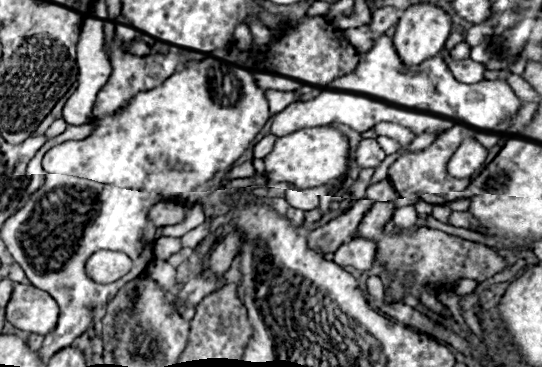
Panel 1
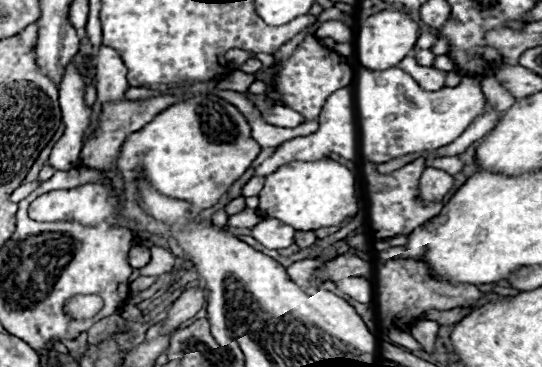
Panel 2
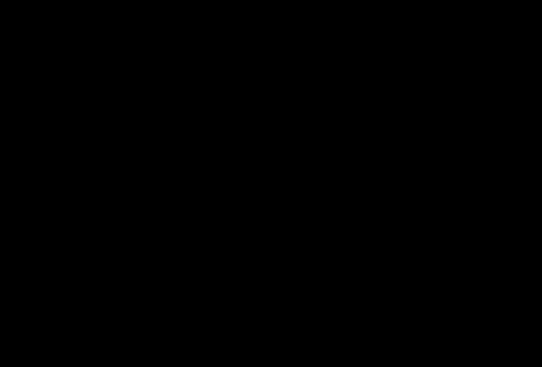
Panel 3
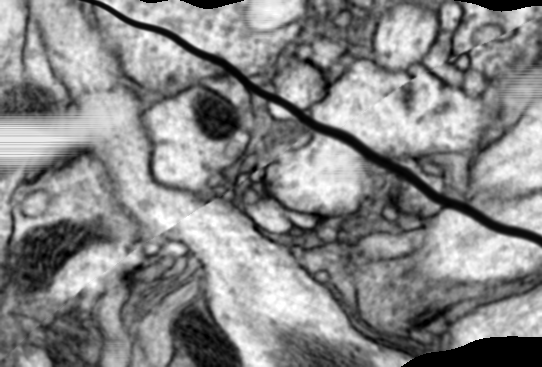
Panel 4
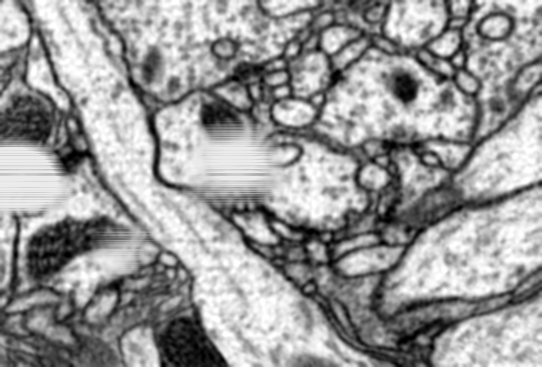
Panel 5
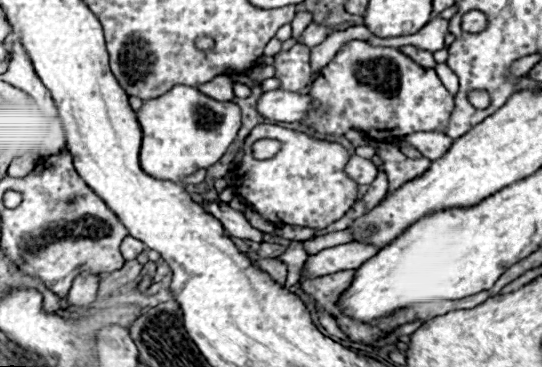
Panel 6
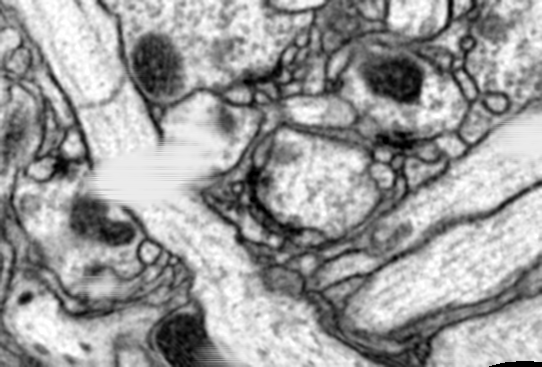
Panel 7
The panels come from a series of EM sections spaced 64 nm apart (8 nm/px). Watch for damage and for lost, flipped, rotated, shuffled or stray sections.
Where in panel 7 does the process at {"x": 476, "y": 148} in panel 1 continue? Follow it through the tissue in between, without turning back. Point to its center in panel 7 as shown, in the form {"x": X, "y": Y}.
{"x": 449, "y": 143}

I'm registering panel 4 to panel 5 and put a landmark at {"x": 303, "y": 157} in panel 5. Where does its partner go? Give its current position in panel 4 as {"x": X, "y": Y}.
{"x": 315, "y": 140}

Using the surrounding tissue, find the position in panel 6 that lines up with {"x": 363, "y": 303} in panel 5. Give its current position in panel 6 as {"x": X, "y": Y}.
{"x": 345, "y": 298}

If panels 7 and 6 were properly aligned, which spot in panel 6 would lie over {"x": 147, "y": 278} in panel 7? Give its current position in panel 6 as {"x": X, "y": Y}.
{"x": 129, "y": 273}

